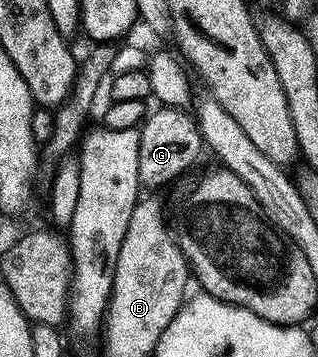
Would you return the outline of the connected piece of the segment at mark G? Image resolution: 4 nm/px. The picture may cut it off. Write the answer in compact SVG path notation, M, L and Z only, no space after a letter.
M164 106L146 115L139 131L139 178L146 189L161 188L177 180L203 151L203 141L196 119L186 109Z

